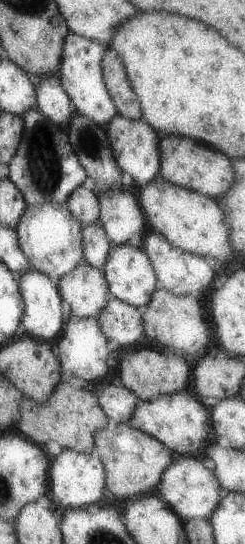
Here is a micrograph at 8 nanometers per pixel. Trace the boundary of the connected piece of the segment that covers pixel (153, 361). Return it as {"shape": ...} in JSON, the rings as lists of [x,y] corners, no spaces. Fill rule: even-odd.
{"shape":[[[151,345],[140,346],[136,349],[134,347],[130,349],[114,347],[113,364],[118,367],[122,385],[128,391],[135,393],[136,397],[142,401],[152,401],[162,395],[182,393],[186,389],[191,389],[192,362],[188,365],[186,359],[188,358],[172,350]]]}

